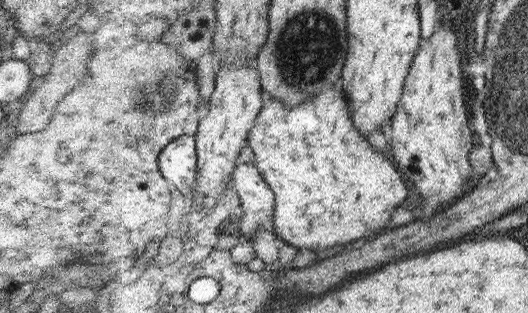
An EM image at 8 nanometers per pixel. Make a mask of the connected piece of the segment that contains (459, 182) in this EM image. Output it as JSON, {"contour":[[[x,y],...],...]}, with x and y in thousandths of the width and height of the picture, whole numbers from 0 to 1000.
{"contour":[[[833,67],[824,89],[824,102],[820,102],[813,121],[799,125],[797,157],[790,163],[788,185],[784,185],[780,198],[780,230],[767,262],[769,278],[765,281],[765,300],[759,307],[750,364],[744,367],[733,409],[737,482],[744,486],[744,502],[752,511],[752,524],[756,524],[756,543],[767,556],[771,572],[782,578],[782,591],[794,604],[803,636],[813,636],[813,649],[818,649],[822,639],[828,642],[828,649],[835,649],[835,642],[847,649],[847,642],[858,642],[858,636],[866,636],[866,629],[877,629],[877,617],[883,617],[881,585],[884,585],[884,559],[888,559],[888,546],[892,546],[892,534],[888,534],[888,521],[884,521],[884,495],[888,495],[888,482],[896,476],[896,425],[892,425],[888,393],[884,393],[884,342],[881,342],[881,291],[877,291],[877,227],[873,227],[873,169],[869,169],[869,157],[866,157],[866,144],[869,144],[869,125],[866,125],[866,99],[862,99],[862,89],[858,89],[854,77],[833,77]]]}

